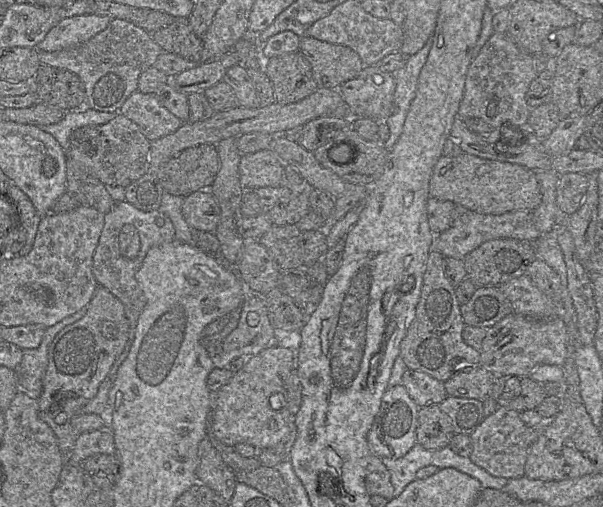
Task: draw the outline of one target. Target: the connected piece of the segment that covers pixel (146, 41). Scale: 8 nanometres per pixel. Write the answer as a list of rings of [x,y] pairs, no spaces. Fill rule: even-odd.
[[[118,18],[84,44],[53,52],[39,50],[38,56],[42,65],[66,69],[80,78],[89,108],[118,112],[127,98],[138,91],[141,74],[155,65],[162,52],[149,32],[129,20]]]

